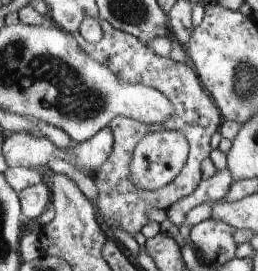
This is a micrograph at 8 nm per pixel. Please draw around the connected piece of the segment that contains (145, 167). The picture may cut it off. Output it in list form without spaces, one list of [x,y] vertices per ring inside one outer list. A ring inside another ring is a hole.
[[[163,130],[150,133],[137,145],[132,159],[132,176],[140,190],[158,190],[168,186],[169,183],[181,173],[187,163],[190,145],[186,135],[177,130]]]

